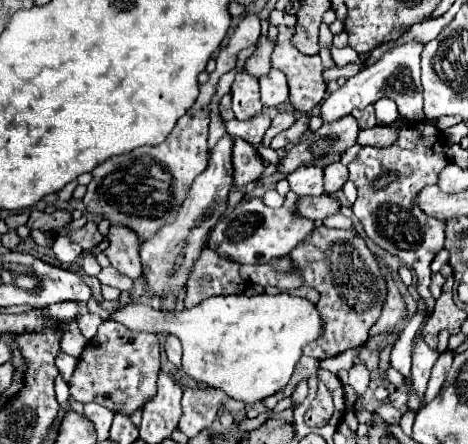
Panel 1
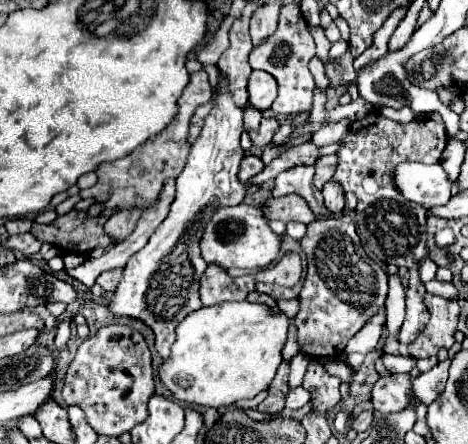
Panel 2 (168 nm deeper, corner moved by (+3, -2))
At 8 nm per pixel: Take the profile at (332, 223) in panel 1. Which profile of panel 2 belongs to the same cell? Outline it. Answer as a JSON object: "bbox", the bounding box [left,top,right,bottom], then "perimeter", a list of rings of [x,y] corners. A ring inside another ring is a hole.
{"bbox":[273,166,327,216],"perimeter":[[[293,166],[291,170],[281,172],[275,178],[273,196],[277,198],[277,196],[285,196],[285,194],[297,194],[309,204],[309,208],[315,216],[327,212],[321,192],[313,186],[313,174],[315,174],[313,166]]]}

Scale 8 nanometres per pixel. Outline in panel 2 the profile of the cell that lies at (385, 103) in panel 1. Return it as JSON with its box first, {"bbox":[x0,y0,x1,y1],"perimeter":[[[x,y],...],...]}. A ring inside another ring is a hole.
{"bbox":[379,106,419,122],"perimeter":[[[403,106],[399,110],[395,110],[390,107],[383,107],[379,110],[379,113],[386,118],[395,120],[395,122],[411,122],[418,118],[419,114],[413,111],[410,106]]]}

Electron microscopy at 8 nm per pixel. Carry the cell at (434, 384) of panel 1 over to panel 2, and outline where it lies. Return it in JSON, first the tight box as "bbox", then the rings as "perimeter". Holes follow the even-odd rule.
{"bbox":[413,360,449,406],"perimeter":[[[449,360],[439,362],[429,372],[423,372],[413,380],[413,392],[415,396],[421,398],[423,404],[429,406],[443,392],[447,382],[447,370],[449,370]]]}

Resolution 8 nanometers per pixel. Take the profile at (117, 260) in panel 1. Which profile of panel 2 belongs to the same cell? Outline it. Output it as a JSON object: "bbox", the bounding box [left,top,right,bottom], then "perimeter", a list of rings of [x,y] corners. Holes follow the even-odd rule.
{"bbox":[105,206,141,242],"perimeter":[[[133,206],[131,210],[123,210],[117,212],[115,216],[111,216],[105,224],[105,230],[111,238],[115,238],[115,242],[121,242],[123,238],[127,238],[127,234],[131,234],[131,230],[135,228],[135,222],[141,216],[141,208]]]}

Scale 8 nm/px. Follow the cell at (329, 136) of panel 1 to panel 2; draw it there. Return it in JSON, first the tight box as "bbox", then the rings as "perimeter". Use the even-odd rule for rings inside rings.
{"bbox":[247,142,319,184],"perimeter":[[[305,142],[305,144],[299,144],[299,146],[293,146],[291,150],[283,152],[279,158],[275,158],[269,166],[265,166],[255,178],[251,178],[251,182],[247,184],[263,184],[267,180],[273,180],[277,174],[281,174],[283,170],[289,170],[293,166],[299,166],[299,164],[315,164],[319,156],[319,148],[313,146],[311,142]]]}

